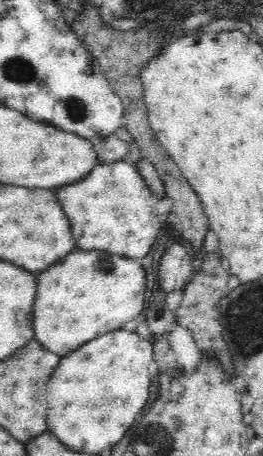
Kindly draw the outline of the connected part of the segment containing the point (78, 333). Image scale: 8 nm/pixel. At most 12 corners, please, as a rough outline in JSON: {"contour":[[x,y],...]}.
{"contour":[[71,251],[37,277],[35,339],[67,355],[133,321],[145,269]]}

